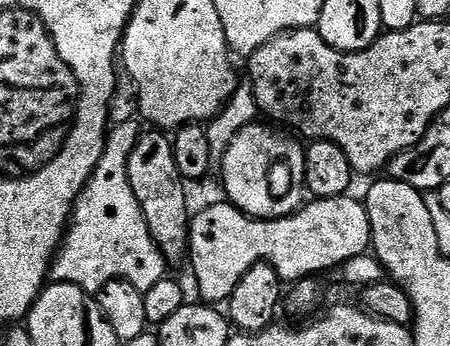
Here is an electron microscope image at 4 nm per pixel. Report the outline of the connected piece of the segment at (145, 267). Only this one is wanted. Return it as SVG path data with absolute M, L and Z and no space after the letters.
M136 120L110 129L99 168L75 201L67 234L53 261L50 279L56 284L76 284L98 294L109 282L127 280L145 293L168 275L169 261L151 236L129 178L129 158L141 135L140 121Z

